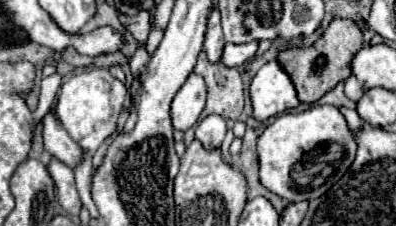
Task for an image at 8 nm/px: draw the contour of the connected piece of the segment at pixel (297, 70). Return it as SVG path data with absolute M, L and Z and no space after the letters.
M333 19L327 31L305 49L283 49L277 55L277 61L283 61L283 69L291 73L291 81L295 81L297 97L303 103L315 103L327 91L331 91L339 81L345 81L351 75L351 59L361 49L363 35L361 29L349 19Z

